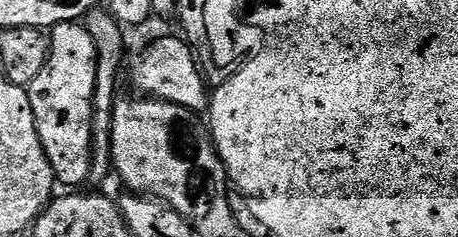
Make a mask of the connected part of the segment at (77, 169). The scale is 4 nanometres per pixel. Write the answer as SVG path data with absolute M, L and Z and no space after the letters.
M78 21L59 23L49 30L49 53L45 68L41 68L41 72L37 72L37 80L33 80L26 87L29 100L33 104L33 116L43 151L53 168L56 183L60 187L67 186L63 188L82 187L79 185L91 178L91 121L97 59L93 39L83 24Z

